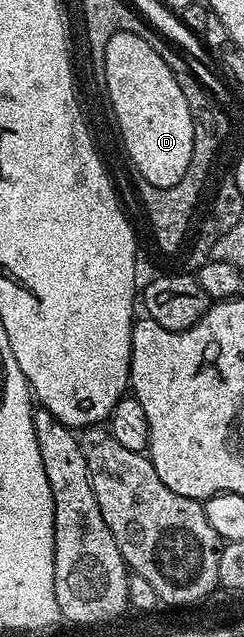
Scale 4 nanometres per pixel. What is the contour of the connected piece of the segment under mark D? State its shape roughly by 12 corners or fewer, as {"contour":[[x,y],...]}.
{"contour":[[133,32],[101,55],[130,165],[157,188],[193,156],[177,76]]}

